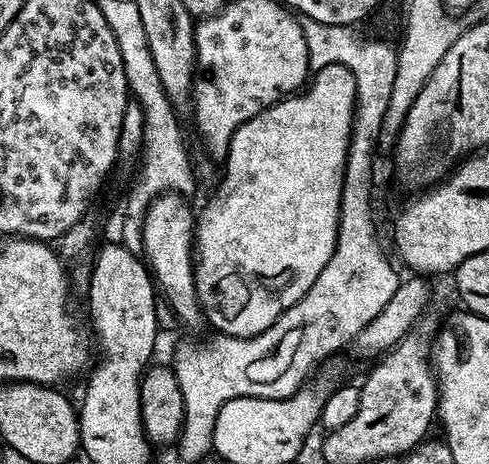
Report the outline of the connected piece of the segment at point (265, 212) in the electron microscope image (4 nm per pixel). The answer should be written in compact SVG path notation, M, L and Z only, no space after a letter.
M331 64L324 66L322 70L312 75L304 92L298 92L288 98L276 102L271 108L267 108L259 116L247 120L237 129L235 136L229 145L229 152L223 159L225 175L221 178L221 184L217 188L213 199L202 208L201 214L195 218L195 280L197 284L197 298L201 302L204 312L204 321L213 325L218 335L227 338L250 338L275 324L287 308L294 306L297 301L315 284L319 272L331 260L337 243L337 225L339 224L339 204L341 203L341 185L345 175L345 161L347 152L351 148L351 135L353 132L353 112L357 89L355 88L355 76L346 66Z

